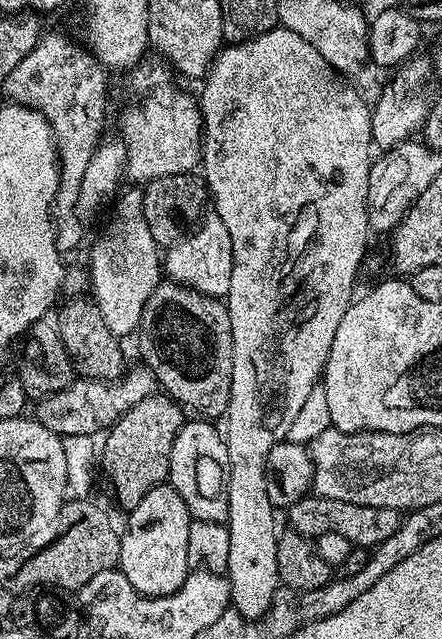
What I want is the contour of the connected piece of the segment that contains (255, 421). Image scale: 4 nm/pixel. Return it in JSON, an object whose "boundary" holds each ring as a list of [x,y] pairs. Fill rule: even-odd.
{"boundary":[[[277,24],[270,32],[254,36],[245,42],[234,42],[225,45],[212,62],[206,77],[203,79],[204,91],[198,94],[200,117],[204,119],[204,136],[202,139],[202,177],[210,195],[214,213],[226,224],[230,232],[230,244],[234,256],[234,268],[230,272],[230,288],[226,295],[226,305],[230,312],[230,332],[232,333],[232,383],[230,384],[230,404],[226,415],[228,427],[223,427],[224,443],[228,449],[228,520],[230,532],[230,560],[226,577],[228,587],[232,589],[231,605],[243,618],[258,620],[272,603],[272,595],[278,589],[278,564],[276,563],[276,530],[277,511],[268,495],[268,453],[279,442],[285,441],[290,428],[290,420],[298,416],[299,409],[306,402],[306,396],[321,381],[324,365],[330,356],[330,344],[334,344],[334,332],[342,324],[348,307],[354,301],[352,289],[356,286],[356,273],[360,270],[360,261],[368,250],[368,185],[370,168],[374,161],[374,143],[372,141],[372,106],[354,87],[349,79],[326,61],[322,52],[314,44],[302,40],[298,32],[290,32],[286,27]]]}

